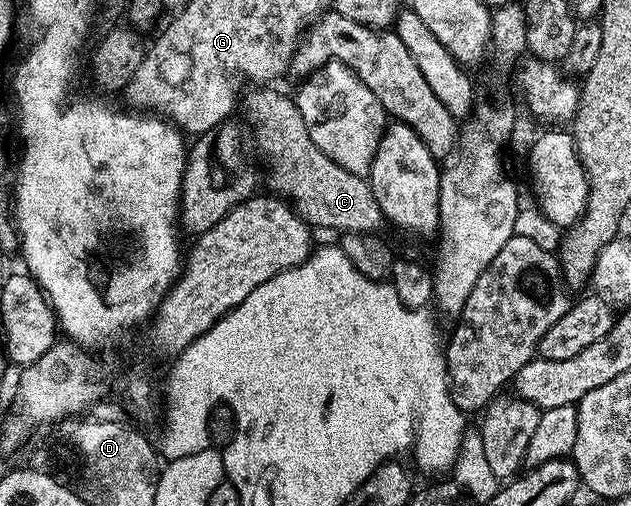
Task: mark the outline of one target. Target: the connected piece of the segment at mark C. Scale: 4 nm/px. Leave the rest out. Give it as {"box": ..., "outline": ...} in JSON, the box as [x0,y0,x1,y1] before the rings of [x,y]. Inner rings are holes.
{"box":[244,85,384,235],"outline":[[[262,85],[250,89],[254,91],[247,90],[244,95],[246,119],[254,130],[254,143],[262,154],[264,179],[270,182],[269,190],[289,201],[311,228],[331,227],[337,233],[352,235],[381,232],[384,218],[370,188],[369,178],[348,173],[344,165],[336,165],[336,161],[332,161],[332,157],[312,141],[308,125],[304,125],[304,117],[300,117],[300,109],[293,98],[274,89],[270,85]]]}

